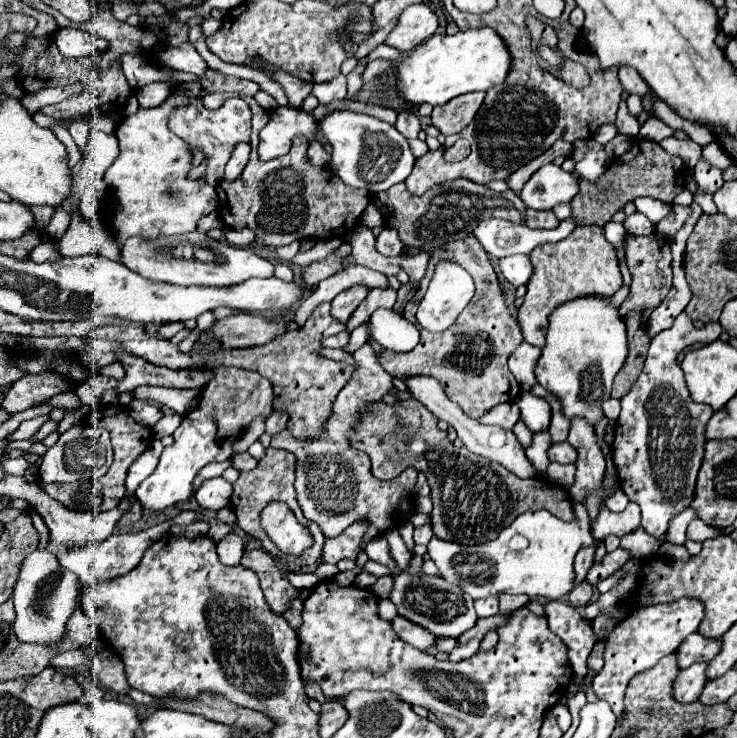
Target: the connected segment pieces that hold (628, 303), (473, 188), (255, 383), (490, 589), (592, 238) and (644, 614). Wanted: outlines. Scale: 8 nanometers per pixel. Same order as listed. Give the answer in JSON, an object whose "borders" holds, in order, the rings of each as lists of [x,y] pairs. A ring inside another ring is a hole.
{"borders":[[[[626,234],[626,238],[624,238],[624,254],[626,254],[628,268],[632,272],[630,294],[624,300],[624,304],[620,306],[620,314],[624,316],[624,322],[628,326],[628,358],[626,358],[622,370],[614,378],[612,398],[622,398],[624,392],[628,392],[632,388],[632,384],[636,382],[636,378],[640,376],[644,360],[646,360],[648,344],[650,344],[650,338],[646,336],[646,320],[654,312],[654,308],[668,296],[668,292],[672,288],[670,240],[662,240],[656,234],[650,234],[650,236]]],[[[456,178],[452,182],[436,184],[418,198],[410,196],[406,186],[400,182],[384,194],[374,194],[372,202],[382,212],[386,226],[398,230],[404,246],[416,246],[420,250],[430,250],[434,246],[440,246],[442,242],[466,238],[466,234],[472,232],[472,228],[476,224],[480,224],[482,218],[486,220],[486,210],[488,210],[486,206],[488,204],[490,204],[490,210],[492,210],[492,204],[500,202],[500,206],[502,206],[500,218],[510,220],[514,224],[524,224],[524,218],[526,218],[526,206],[518,198],[518,194],[514,194],[514,192],[502,192],[500,194],[500,192],[490,190],[488,186],[480,186],[480,184],[474,184],[474,182],[464,180],[464,178]]],[[[220,366],[220,368],[214,368],[214,378],[208,382],[208,386],[202,390],[202,398],[200,398],[200,404],[188,412],[184,418],[182,418],[182,424],[176,428],[174,432],[174,444],[172,446],[166,446],[162,456],[160,456],[160,464],[158,468],[138,486],[136,490],[136,498],[140,500],[140,504],[148,510],[164,510],[166,506],[172,506],[176,502],[182,502],[182,500],[188,500],[194,492],[194,478],[198,476],[198,472],[210,464],[210,462],[222,462],[222,460],[228,460],[232,454],[234,454],[234,444],[240,440],[242,434],[246,434],[250,430],[250,424],[254,418],[258,416],[264,416],[268,418],[274,408],[272,408],[272,386],[268,384],[268,380],[264,380],[260,374],[256,372],[246,372],[246,370],[240,370],[240,368],[228,368],[228,366]]],[[[574,504],[576,520],[564,522],[552,516],[548,510],[536,510],[520,514],[508,528],[500,532],[500,536],[492,542],[478,544],[478,546],[460,546],[454,542],[442,542],[432,538],[428,544],[428,554],[438,566],[438,576],[448,580],[450,584],[460,586],[468,592],[474,600],[492,596],[492,594],[528,594],[530,598],[544,596],[558,600],[574,588],[574,556],[580,548],[597,546],[599,541],[590,534],[586,507]],[[464,548],[464,550],[460,550]],[[460,554],[464,554],[460,560]],[[470,558],[470,576],[462,578],[460,570],[466,566]]],[[[596,224],[576,226],[576,230],[556,242],[556,244],[540,244],[530,252],[530,260],[534,264],[534,274],[528,282],[528,292],[524,296],[524,304],[518,310],[518,324],[522,336],[528,344],[542,348],[548,316],[564,302],[582,296],[596,298],[612,298],[616,290],[622,286],[622,274],[616,260],[614,246],[604,238],[604,230]]],[[[680,598],[666,604],[654,604],[648,608],[634,610],[628,618],[624,618],[618,628],[614,628],[606,640],[604,652],[604,668],[596,674],[592,682],[592,690],[596,696],[604,696],[614,714],[624,718],[624,692],[632,676],[642,670],[658,664],[660,658],[672,654],[688,634],[696,632],[704,616],[704,604],[696,598]]]]}

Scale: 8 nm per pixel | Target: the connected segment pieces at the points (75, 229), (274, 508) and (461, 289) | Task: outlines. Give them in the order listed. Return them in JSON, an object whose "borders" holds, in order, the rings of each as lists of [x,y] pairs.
{"borders":[[[[78,206],[72,208],[72,222],[58,242],[58,252],[62,256],[82,256],[96,252],[106,258],[120,260],[118,244],[110,238],[110,232],[94,222],[84,220]]],[[[270,502],[262,510],[262,526],[270,540],[284,552],[300,556],[314,544],[314,538],[306,526],[302,526],[286,502]]],[[[440,260],[436,264],[434,278],[430,280],[426,296],[422,298],[418,314],[416,314],[420,326],[426,328],[426,330],[432,330],[432,332],[446,330],[448,326],[454,324],[454,320],[458,318],[462,308],[472,300],[472,294],[474,294],[472,276],[458,262],[454,262],[454,260]]]]}

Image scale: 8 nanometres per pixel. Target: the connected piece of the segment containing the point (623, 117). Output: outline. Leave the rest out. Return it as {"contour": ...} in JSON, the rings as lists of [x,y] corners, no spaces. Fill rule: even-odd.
{"contour":[[[621,100],[619,104],[615,125],[620,134],[628,134],[628,136],[638,134],[638,128],[632,128],[632,126],[640,126],[640,122],[628,112],[628,107],[624,100]]]}

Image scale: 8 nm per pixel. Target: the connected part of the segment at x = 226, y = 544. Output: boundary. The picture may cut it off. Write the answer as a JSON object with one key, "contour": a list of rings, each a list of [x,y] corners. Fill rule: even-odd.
{"contour":[[[230,532],[226,534],[220,542],[218,542],[218,556],[220,556],[220,562],[228,564],[228,566],[236,566],[240,564],[240,558],[244,554],[244,542],[238,534]]]}

